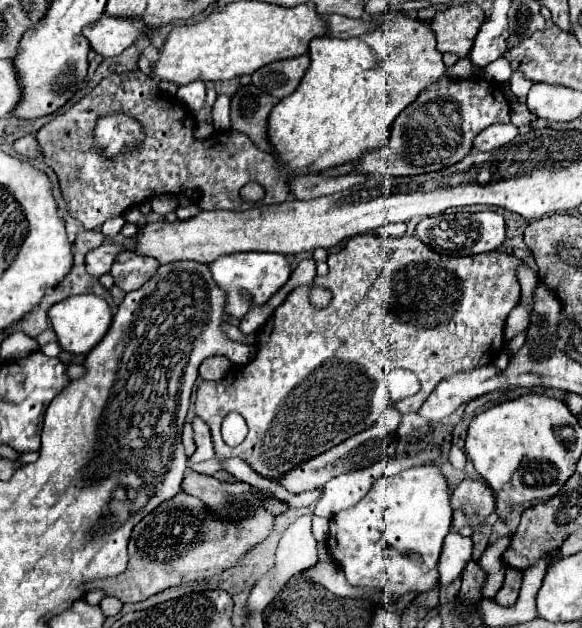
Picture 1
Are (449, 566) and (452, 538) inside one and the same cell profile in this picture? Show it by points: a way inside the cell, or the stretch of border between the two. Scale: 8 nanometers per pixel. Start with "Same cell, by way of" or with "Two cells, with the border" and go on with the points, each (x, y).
Same cell, by way of (453, 552)

